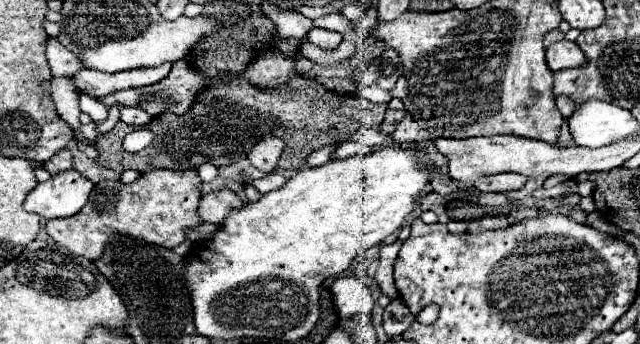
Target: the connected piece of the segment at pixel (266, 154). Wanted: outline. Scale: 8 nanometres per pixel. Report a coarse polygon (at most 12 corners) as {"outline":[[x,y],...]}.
{"outline":[[265,138],[249,160],[261,172],[273,172],[285,142]]}

